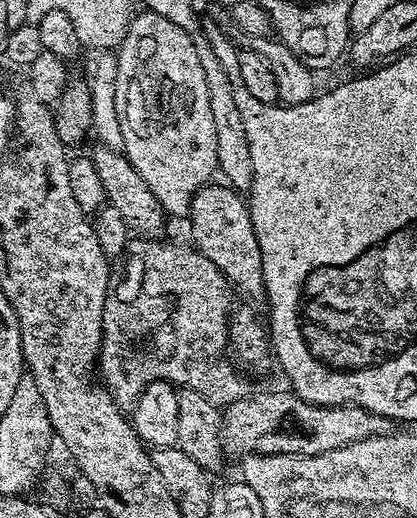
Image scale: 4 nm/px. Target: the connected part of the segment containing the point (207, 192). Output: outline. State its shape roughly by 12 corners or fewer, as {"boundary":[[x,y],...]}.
{"boundary":[[225,183],[190,202],[193,248],[265,302],[250,206]]}

